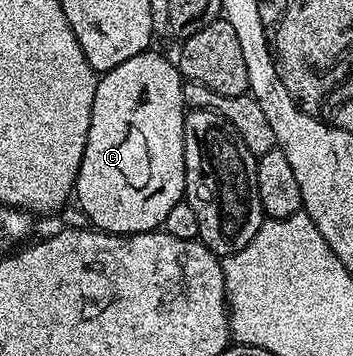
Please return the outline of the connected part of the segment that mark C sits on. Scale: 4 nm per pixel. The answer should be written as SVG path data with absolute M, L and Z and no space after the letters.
M149 48L138 56L130 56L118 68L103 71L99 75L96 91L94 92L94 108L90 116L90 132L86 136L86 148L82 152L82 164L78 168L74 202L80 205L80 210L89 218L95 229L103 230L106 234L150 234L159 231L164 225L170 208L178 204L184 198L184 115L186 107L182 88L184 82L178 80L178 66L164 54L155 54L155 49Z

